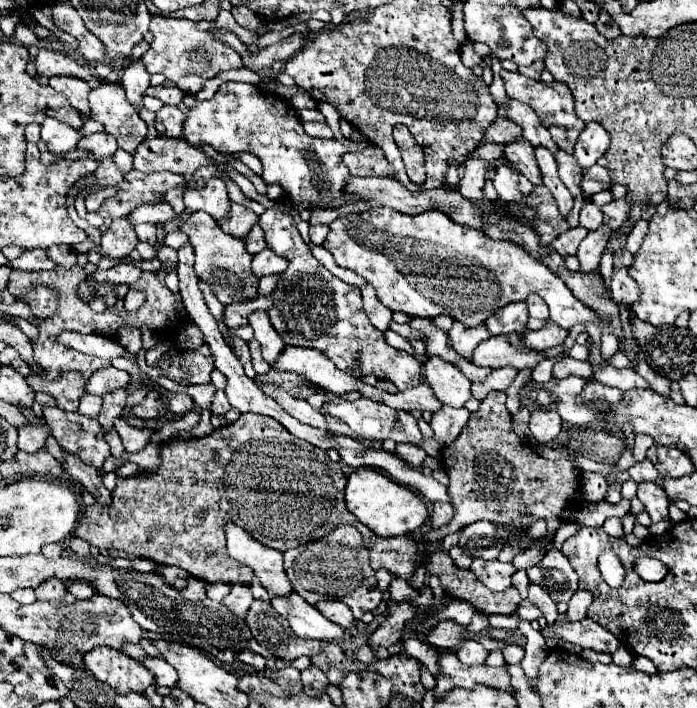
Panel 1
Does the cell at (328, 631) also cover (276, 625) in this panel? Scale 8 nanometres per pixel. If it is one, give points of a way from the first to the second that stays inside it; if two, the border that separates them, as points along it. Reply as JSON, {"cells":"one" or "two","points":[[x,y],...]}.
{"cells":"two","points":[[270,603],[283,618],[289,621],[292,633],[295,633],[296,637],[316,639],[326,643]]}

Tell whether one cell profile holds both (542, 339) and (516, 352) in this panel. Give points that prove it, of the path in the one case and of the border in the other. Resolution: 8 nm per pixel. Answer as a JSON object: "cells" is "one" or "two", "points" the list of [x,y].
{"cells":"two","points":[[524,333],[524,345],[527,345],[528,349],[545,351]]}

